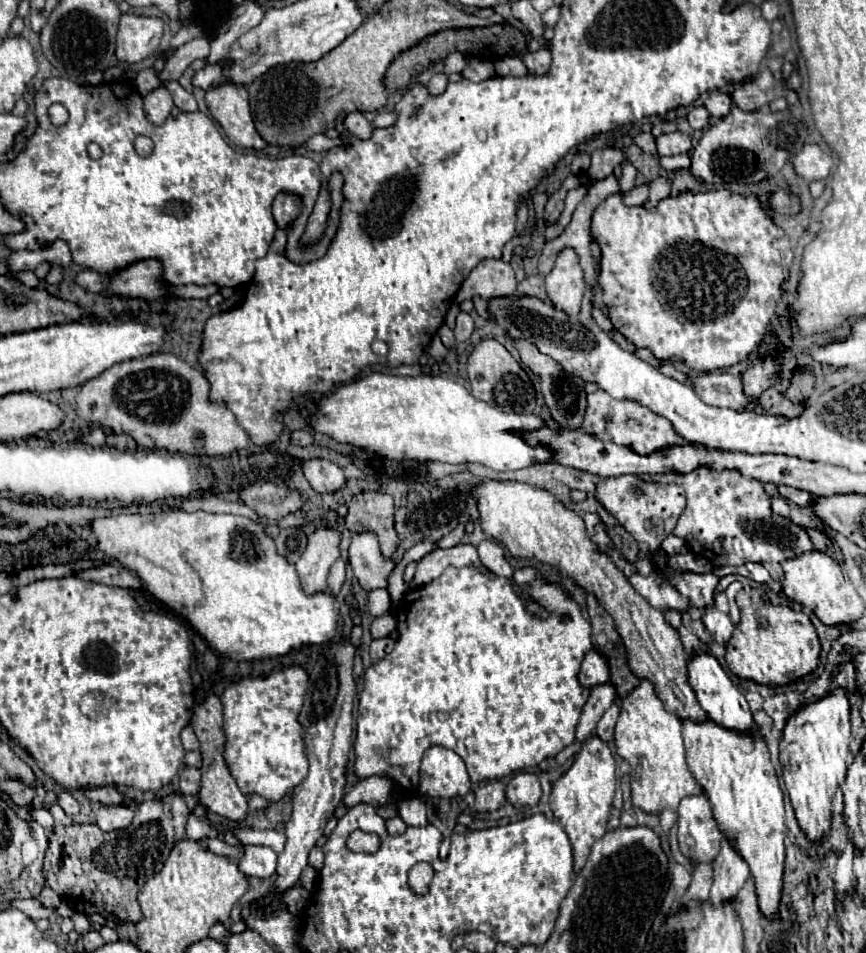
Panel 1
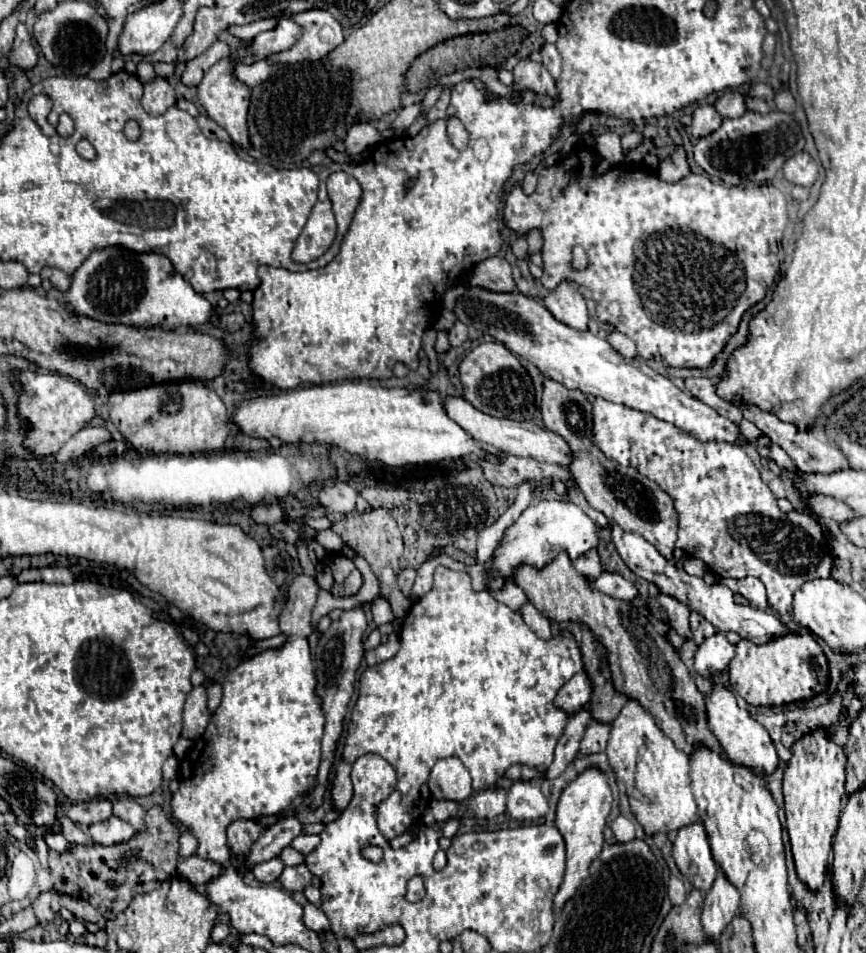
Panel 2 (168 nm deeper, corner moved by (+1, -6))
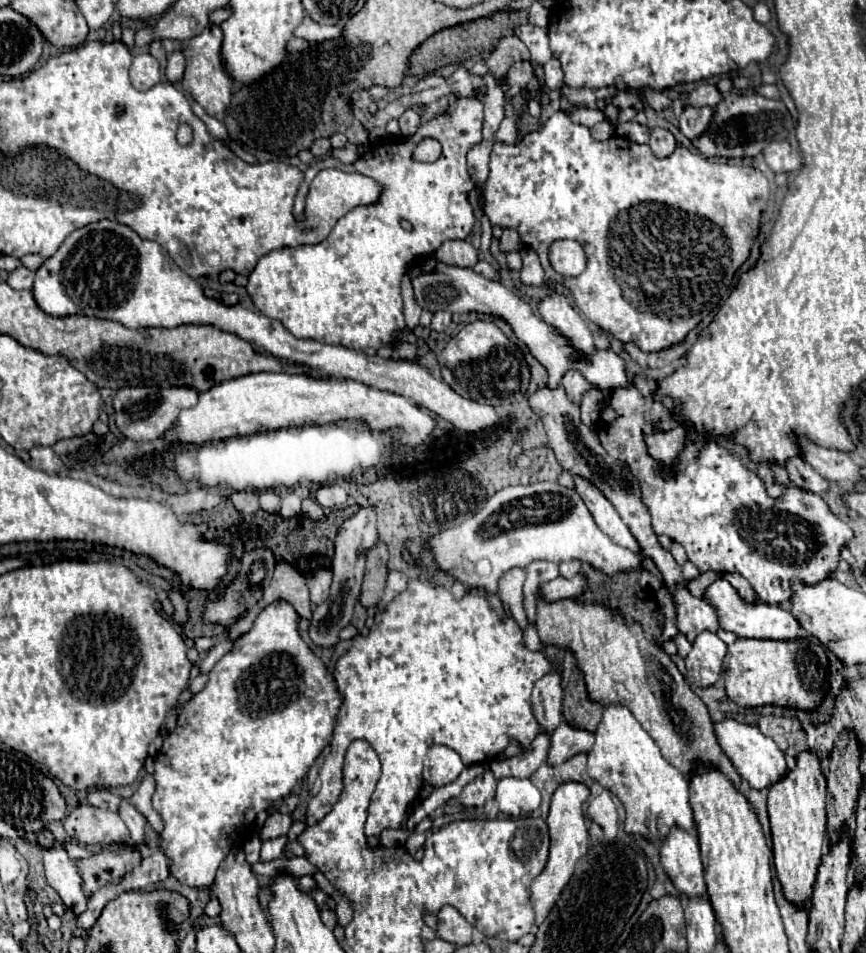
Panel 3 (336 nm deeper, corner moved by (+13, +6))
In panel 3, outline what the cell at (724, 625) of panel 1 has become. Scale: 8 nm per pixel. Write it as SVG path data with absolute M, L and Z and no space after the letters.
M702 631L686 657L686 669L690 683L698 687L714 685L720 679L722 659L726 655L726 643L712 631Z

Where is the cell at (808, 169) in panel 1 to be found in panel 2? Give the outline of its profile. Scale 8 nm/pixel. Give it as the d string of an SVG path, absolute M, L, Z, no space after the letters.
M800 151L798 155L786 159L782 171L790 183L796 183L802 187L812 187L814 181L818 179L818 165L806 151Z

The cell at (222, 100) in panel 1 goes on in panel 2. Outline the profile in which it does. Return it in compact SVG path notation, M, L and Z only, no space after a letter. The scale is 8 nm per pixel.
M224 57L216 65L212 65L198 85L198 101L206 109L208 117L228 131L228 135L232 137L236 145L240 145L242 149L248 149L250 141L248 141L246 115L248 115L248 105L250 105L250 87L246 87L242 81L234 77L234 65L236 61L232 57Z

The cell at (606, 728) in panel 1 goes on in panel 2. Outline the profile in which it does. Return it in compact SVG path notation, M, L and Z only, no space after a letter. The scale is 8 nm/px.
M590 723L580 741L580 755L602 753L606 749L608 735L610 735L610 727L602 727L602 723Z

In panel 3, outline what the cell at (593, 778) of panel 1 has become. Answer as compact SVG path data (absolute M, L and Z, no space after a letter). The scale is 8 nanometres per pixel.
M568 781L562 783L554 795L552 795L552 803L550 803L550 813L548 813L548 829L550 829L550 857L548 863L544 867L544 871L534 879L530 891L532 891L532 905L536 911L536 925L540 925L546 915L550 913L552 905L556 903L560 891L564 889L564 885L570 881L572 873L574 873L574 865L580 857L584 857L588 853L588 827L584 821L584 813L582 813L582 805L588 799L590 789L584 783L578 781Z

